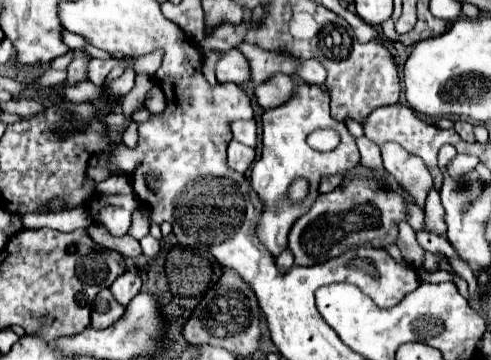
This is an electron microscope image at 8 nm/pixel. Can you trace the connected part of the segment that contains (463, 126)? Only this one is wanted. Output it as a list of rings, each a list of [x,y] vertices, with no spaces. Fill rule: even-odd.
[[[458,119],[458,121],[454,121],[454,129],[456,129],[456,133],[464,139],[464,141],[474,141],[474,133],[472,133],[472,123],[468,123],[468,121],[462,121],[462,119]]]

